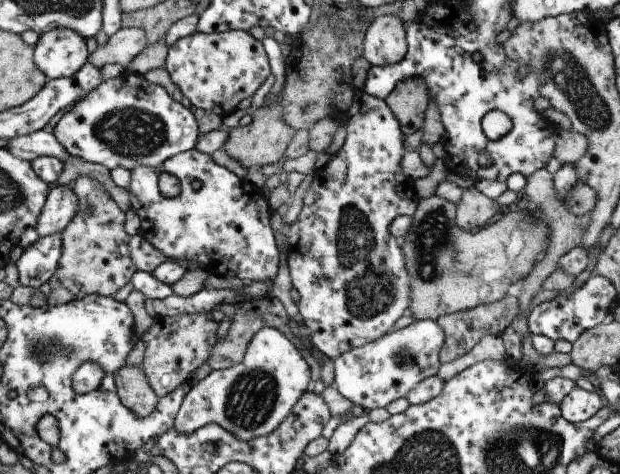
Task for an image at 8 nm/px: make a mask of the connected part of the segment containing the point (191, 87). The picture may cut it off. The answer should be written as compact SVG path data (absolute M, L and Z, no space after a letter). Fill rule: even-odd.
M244 30L212 32L211 34L196 31L189 36L184 36L168 48L165 69L170 74L174 85L181 89L183 96L191 101L191 105L205 109L206 112L217 113L222 118L234 112L242 99L252 97L271 74L263 42Z

